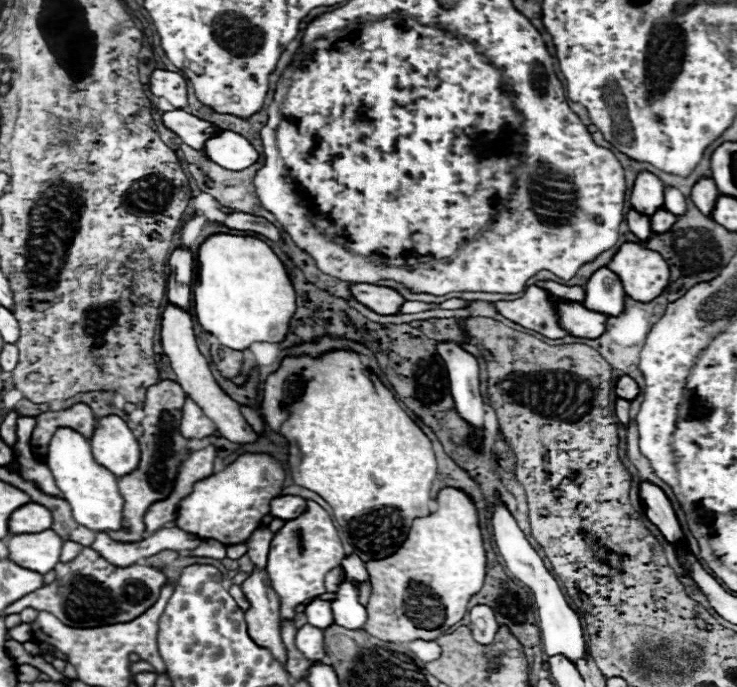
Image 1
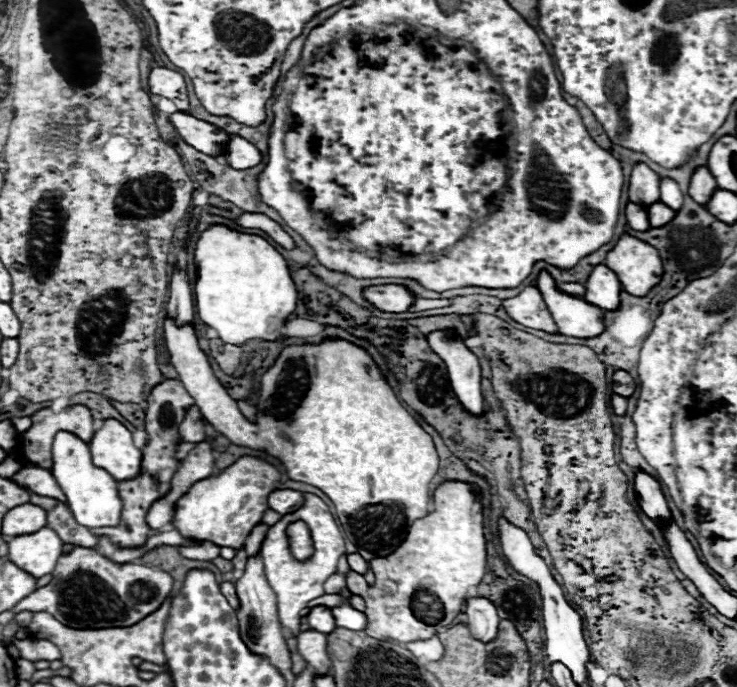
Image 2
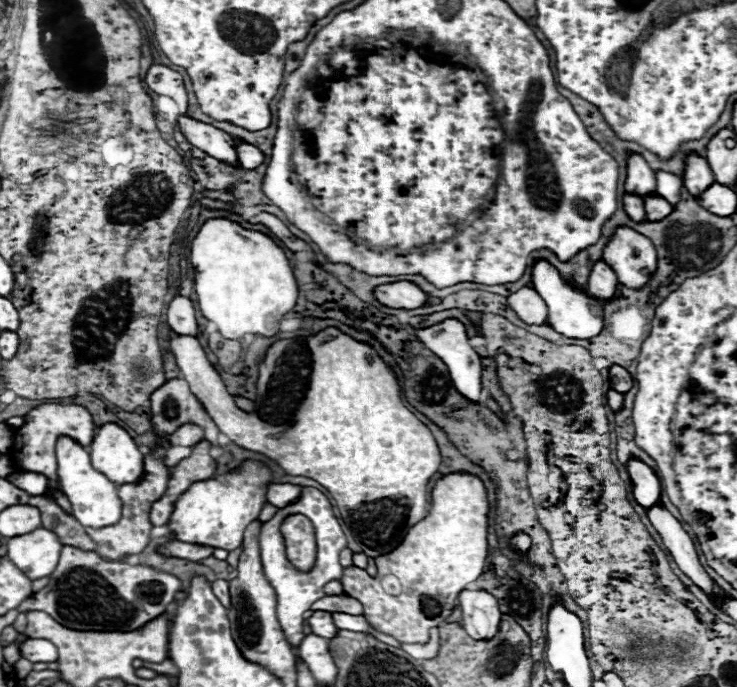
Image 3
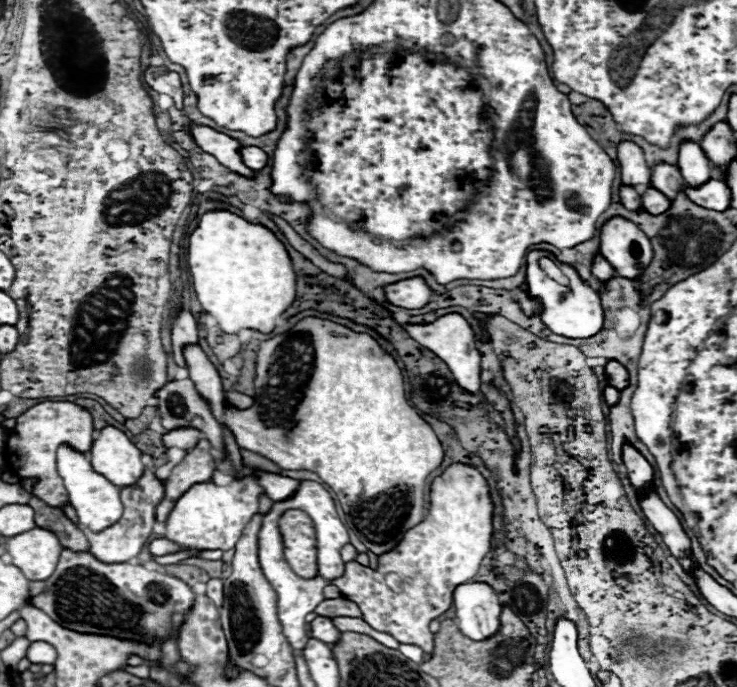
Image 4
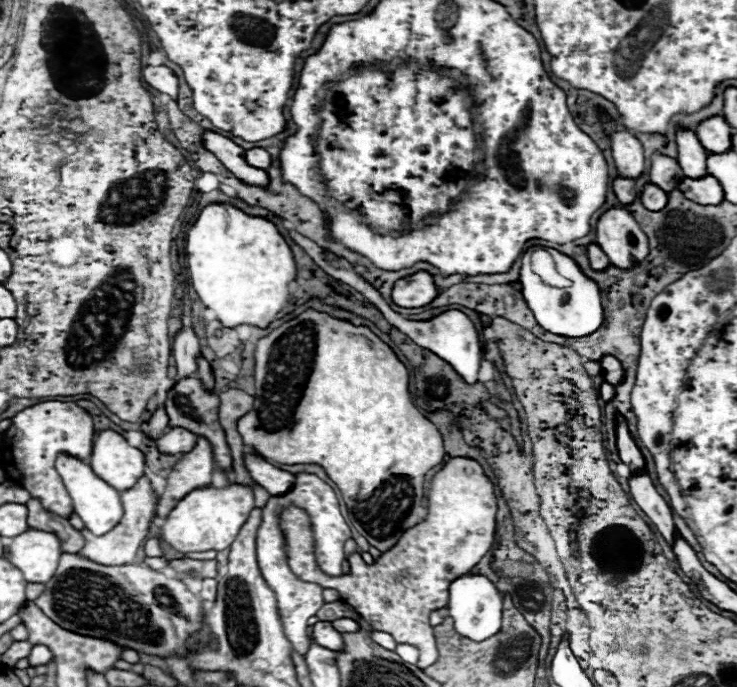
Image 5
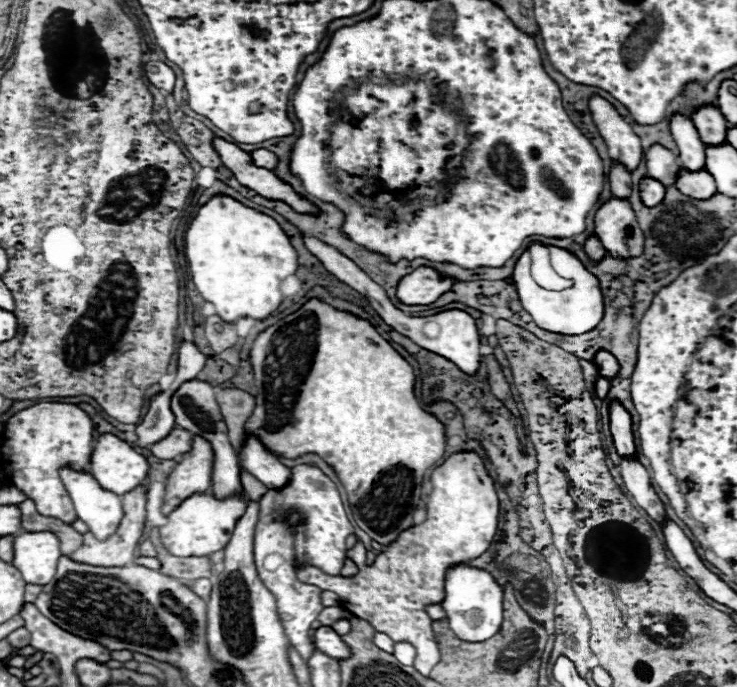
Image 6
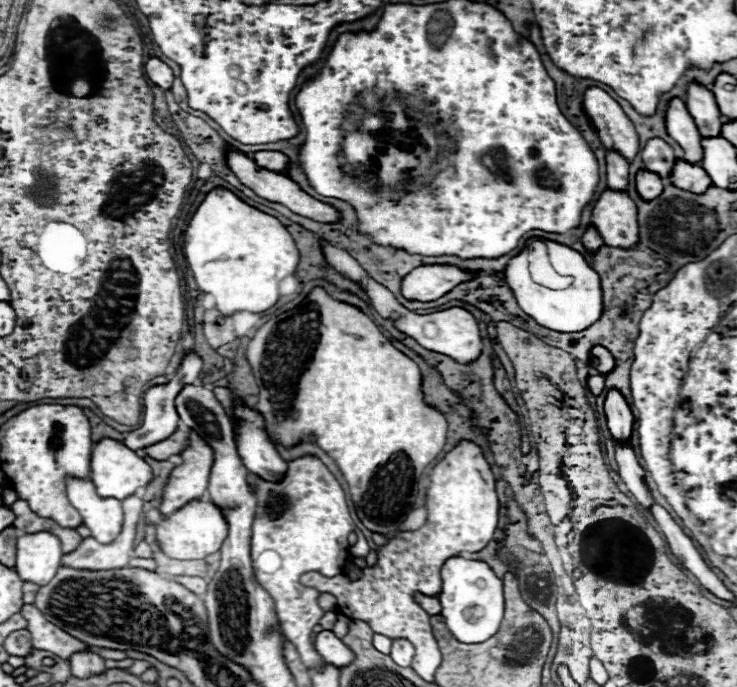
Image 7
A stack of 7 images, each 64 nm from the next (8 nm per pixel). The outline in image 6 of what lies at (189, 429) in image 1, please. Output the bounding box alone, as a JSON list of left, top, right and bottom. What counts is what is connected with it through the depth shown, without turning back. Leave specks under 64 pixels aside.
[150,428,192,460]

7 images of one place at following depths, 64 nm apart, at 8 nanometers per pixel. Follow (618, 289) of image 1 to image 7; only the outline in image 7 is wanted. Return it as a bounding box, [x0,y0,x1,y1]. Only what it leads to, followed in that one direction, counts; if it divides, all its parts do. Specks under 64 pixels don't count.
[582,224,604,250]

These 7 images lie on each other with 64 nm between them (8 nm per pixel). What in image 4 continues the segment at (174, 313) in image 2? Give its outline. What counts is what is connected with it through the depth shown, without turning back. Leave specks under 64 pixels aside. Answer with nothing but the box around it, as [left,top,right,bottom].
[172,310,198,368]

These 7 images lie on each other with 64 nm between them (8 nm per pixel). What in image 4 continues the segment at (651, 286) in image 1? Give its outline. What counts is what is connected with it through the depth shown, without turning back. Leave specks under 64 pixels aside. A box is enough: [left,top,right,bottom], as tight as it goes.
[600,216,652,278]

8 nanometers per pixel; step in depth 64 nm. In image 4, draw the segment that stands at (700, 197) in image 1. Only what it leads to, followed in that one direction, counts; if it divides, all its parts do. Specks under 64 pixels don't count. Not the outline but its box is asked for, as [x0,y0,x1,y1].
[678,140,712,186]

